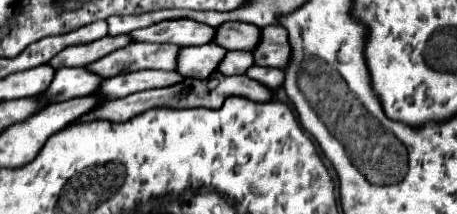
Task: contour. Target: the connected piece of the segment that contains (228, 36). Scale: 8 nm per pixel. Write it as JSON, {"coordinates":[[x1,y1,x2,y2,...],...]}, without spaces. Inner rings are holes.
{"coordinates":[[228,21,228,23,216,27,214,43,224,47,226,51,236,51,236,49,252,51,256,47,258,37,260,37,260,27,250,25,250,23]]}

